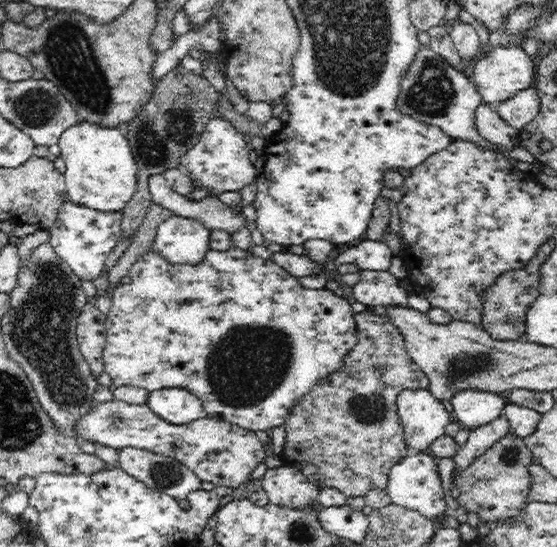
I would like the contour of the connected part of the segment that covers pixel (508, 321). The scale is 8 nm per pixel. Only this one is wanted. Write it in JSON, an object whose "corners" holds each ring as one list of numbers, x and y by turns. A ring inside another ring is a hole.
{"corners":[[529,259,522,267,504,271,498,275,494,283,490,283,480,294,481,320,479,325,495,341,519,341,525,339,526,313,530,305,538,298,541,276,538,273,538,264]]}

